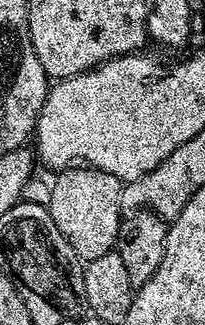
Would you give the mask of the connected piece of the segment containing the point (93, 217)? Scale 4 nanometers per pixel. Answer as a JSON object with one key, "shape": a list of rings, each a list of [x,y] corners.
{"shape":[[[72,165],[54,176],[55,184],[51,187],[49,210],[53,225],[61,229],[61,237],[73,245],[73,253],[84,264],[105,257],[105,253],[115,250],[119,236],[119,225],[125,218],[123,211],[123,180],[113,177],[96,167]]]}

